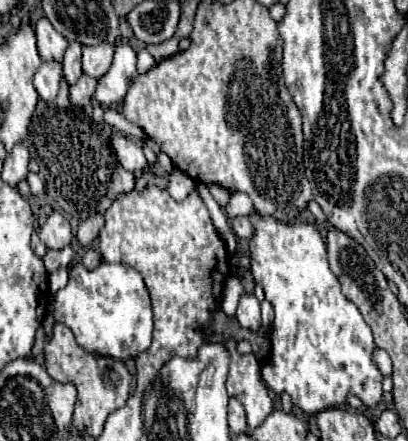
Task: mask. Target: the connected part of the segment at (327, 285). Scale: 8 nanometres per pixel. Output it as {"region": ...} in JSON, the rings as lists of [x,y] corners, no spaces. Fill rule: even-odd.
{"region":[[[256,211],[250,213],[250,223],[254,227],[254,235],[248,239],[250,269],[256,285],[264,289],[264,295],[272,303],[276,313],[272,325],[274,329],[270,335],[272,353],[270,359],[260,367],[266,385],[278,395],[288,391],[294,407],[302,409],[304,413],[318,413],[326,407],[344,405],[348,395],[356,395],[366,407],[378,405],[382,397],[382,373],[372,363],[372,331],[364,323],[358,307],[342,295],[340,283],[328,267],[326,243],[320,237],[318,229],[308,221],[282,223],[270,215],[260,215]]]}

